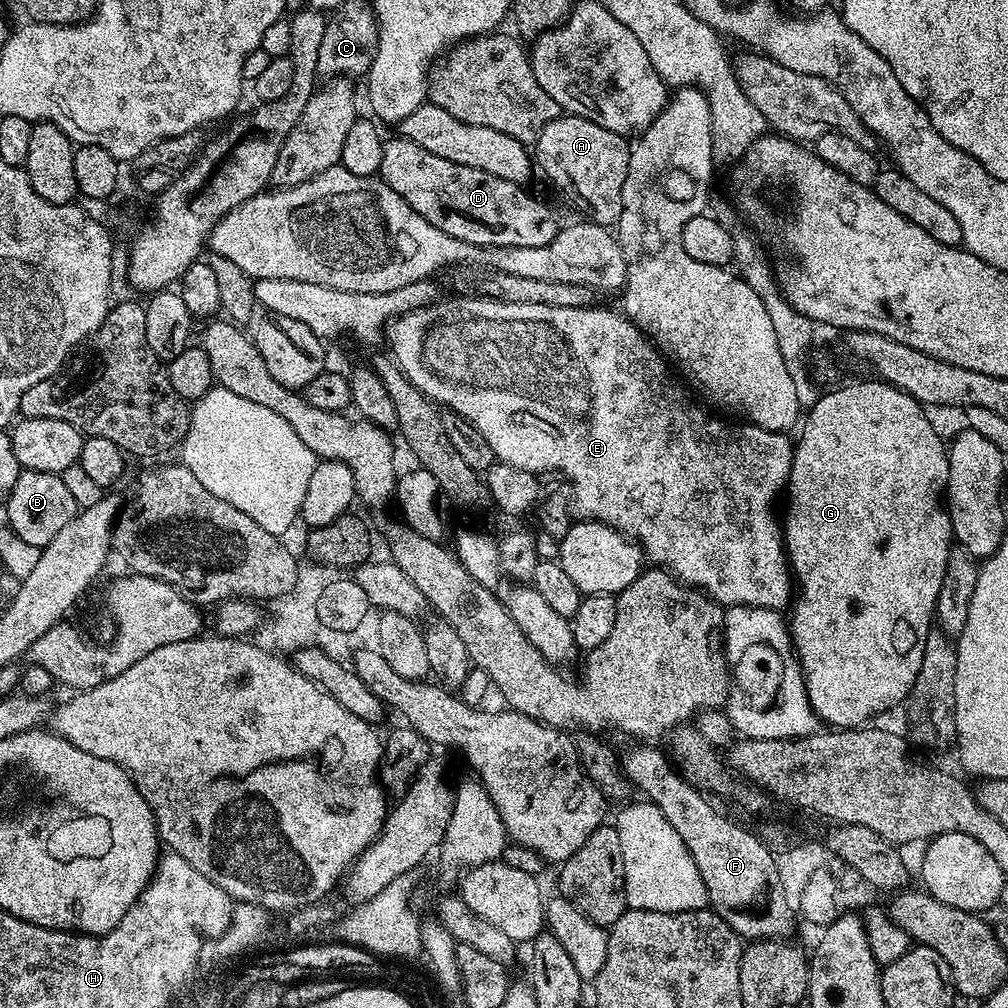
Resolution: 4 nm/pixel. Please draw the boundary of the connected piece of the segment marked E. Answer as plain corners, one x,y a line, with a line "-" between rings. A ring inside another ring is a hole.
456,294
453,297
453,300
437,299
435,304
427,304
425,308
416,308
404,316
397,316
390,328
391,355
421,394
443,406
449,413
455,413
471,423
482,434
482,438
489,442
499,463
537,474
561,472
572,483
570,496
574,501
575,511
580,511
579,515
583,519
597,520
618,529
643,548
645,557
655,567
672,573
680,583
703,592
708,599
728,608
769,610
784,610
793,603
794,577
784,546
782,520
779,515
776,517
776,499
779,496
781,499
782,493
787,489
788,475
792,469
794,440
791,435
759,428
758,425
747,422
732,422
736,424
728,425
726,421
711,416
706,409
699,408
688,397
689,389
674,375
669,361
660,349
619,311
611,312
608,308
596,308
597,306
563,308
507,304
475,294

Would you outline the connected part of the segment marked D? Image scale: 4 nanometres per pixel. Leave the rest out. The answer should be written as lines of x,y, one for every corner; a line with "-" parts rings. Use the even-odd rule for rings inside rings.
399,134
393,135
394,138
385,139
384,149
382,150
382,166
380,167
379,179
386,182
386,186
390,186
390,190
394,190
394,194
398,194
402,198
406,198
406,202
410,202
410,206
414,210
418,210
418,214
422,214
422,218
426,218
426,222
430,222
430,226
438,226
438,230
442,230
446,234
450,234
450,238
462,238
462,242
470,242
477,244
483,248
513,248
514,246
546,246
555,238
558,231
558,223
556,224
556,216
543,204
540,200
535,200
527,191
527,187
515,184
514,182
506,182
506,178
498,178
494,174
486,174
486,170
474,170
474,166
458,166
458,162
446,162
446,158
438,158
438,154
430,154
430,150
422,150
422,146
418,146
415,142
410,142
405,136

